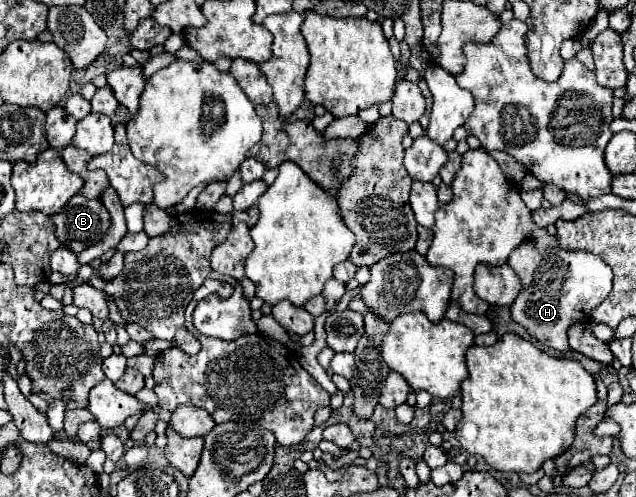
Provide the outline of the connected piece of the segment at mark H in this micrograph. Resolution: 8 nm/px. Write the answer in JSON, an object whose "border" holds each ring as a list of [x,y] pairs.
{"border":[[[527,241],[527,245],[519,245],[519,249],[511,253],[507,265],[513,267],[523,281],[523,289],[511,305],[513,321],[525,327],[527,333],[545,347],[563,353],[569,351],[567,329],[575,323],[589,323],[591,311],[609,295],[613,283],[613,271],[609,265],[589,251],[557,249],[553,257],[539,253],[535,245]]]}

